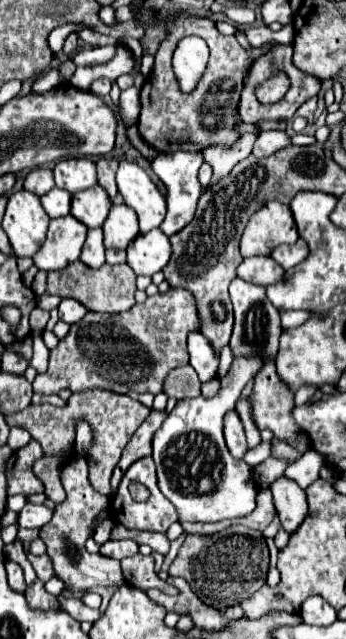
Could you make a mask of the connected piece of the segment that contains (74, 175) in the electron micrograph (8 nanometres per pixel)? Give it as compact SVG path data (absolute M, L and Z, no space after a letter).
M70 158L54 166L56 186L70 194L92 188L96 184L96 164L88 158Z

